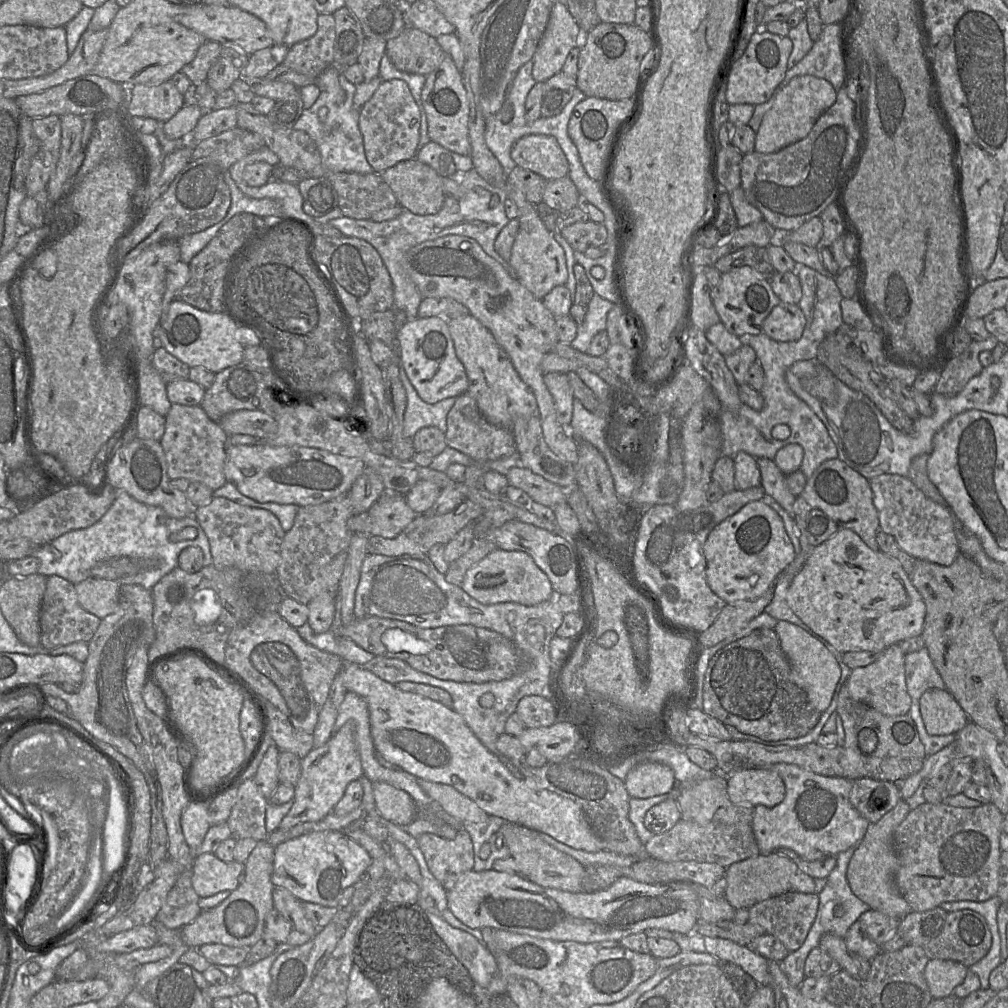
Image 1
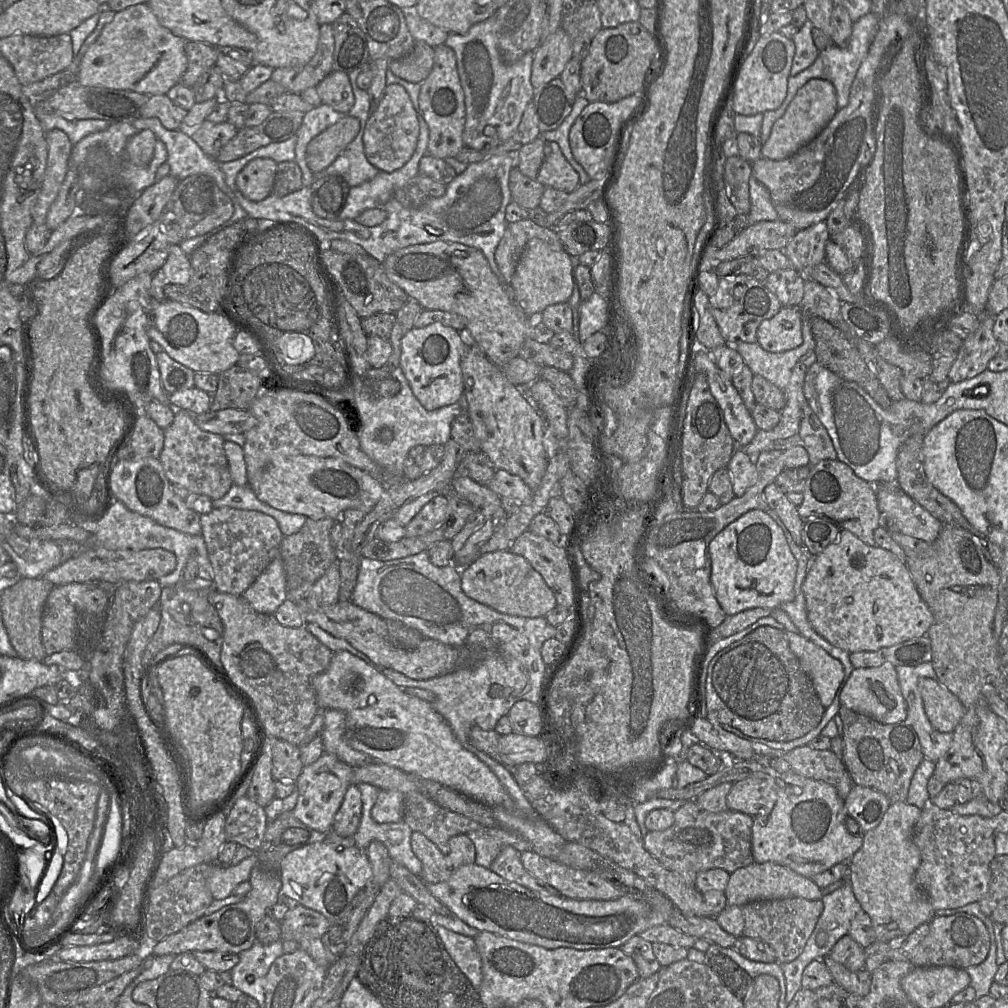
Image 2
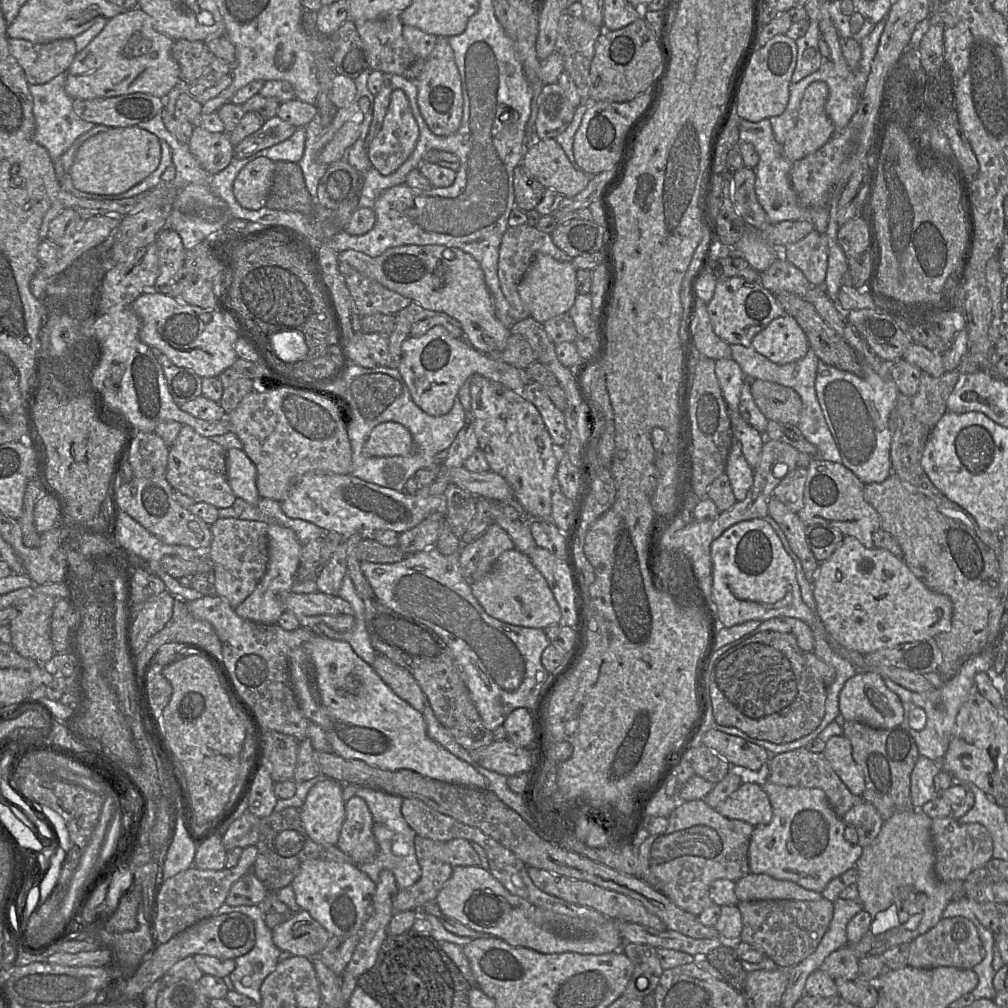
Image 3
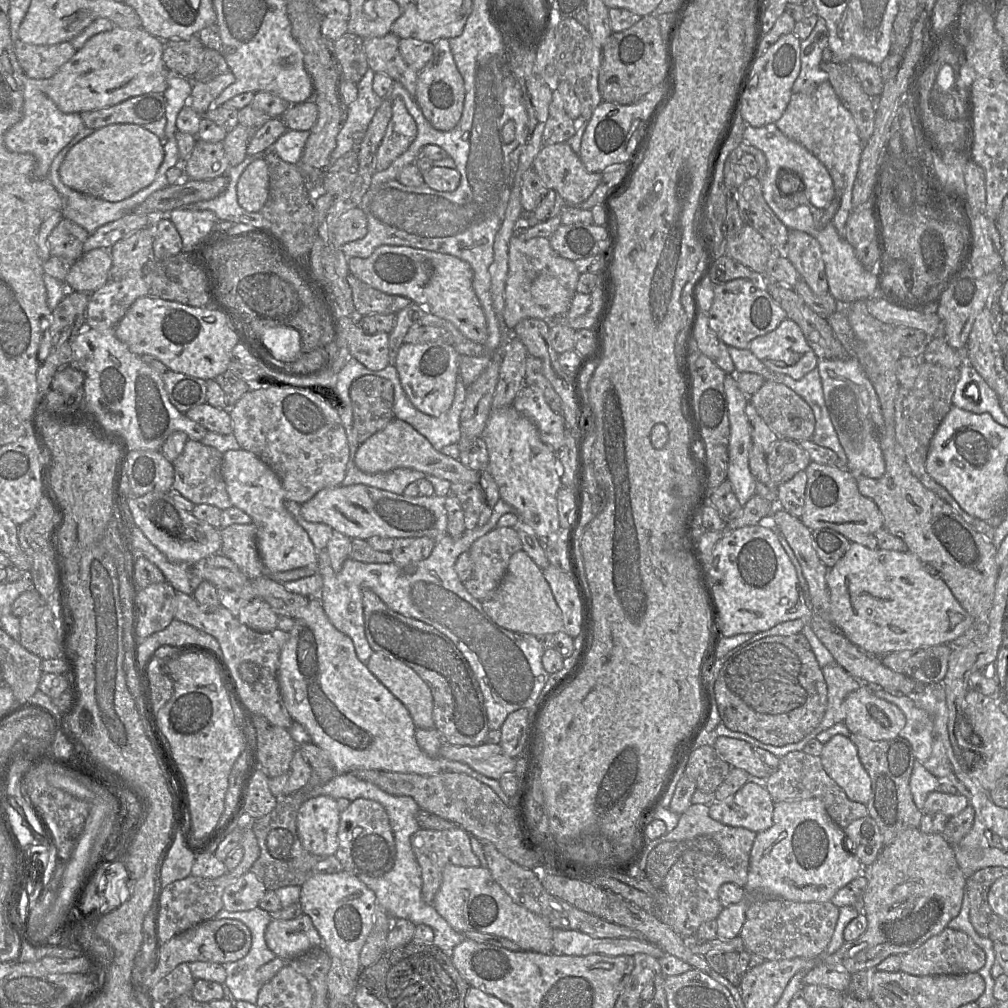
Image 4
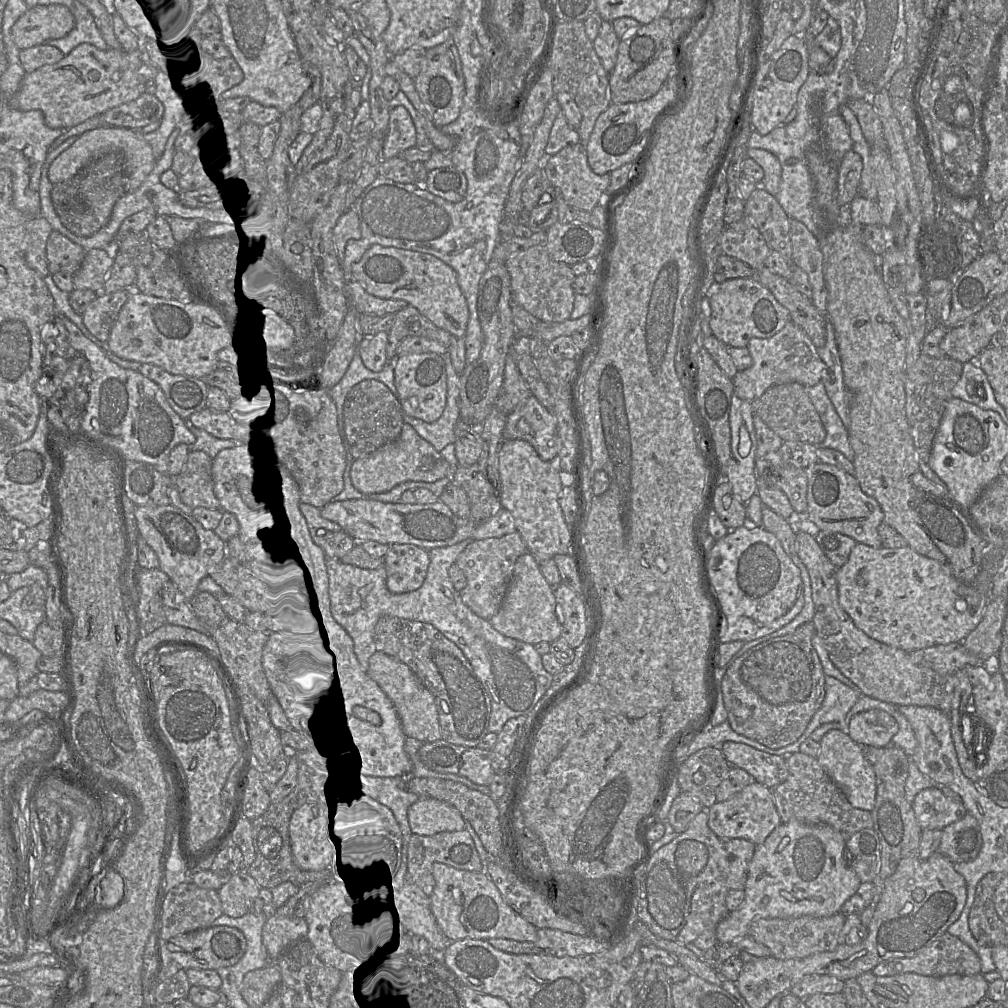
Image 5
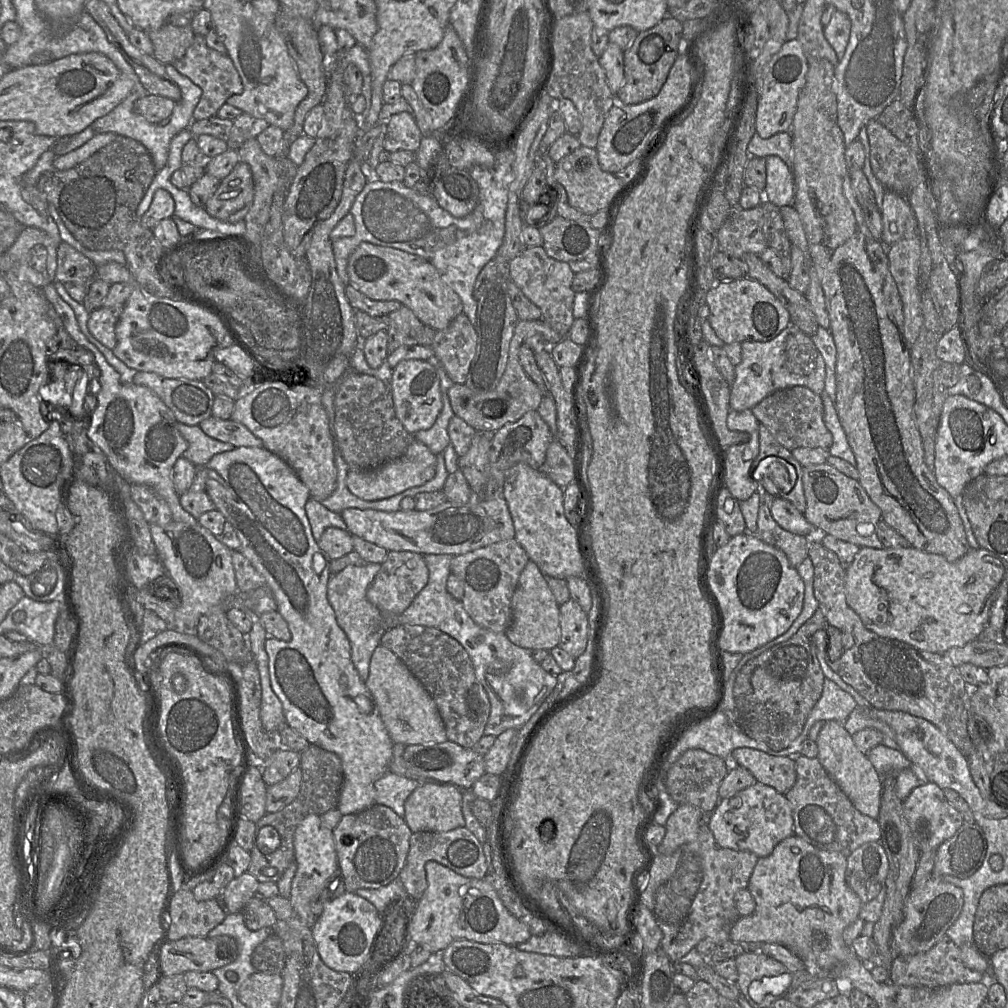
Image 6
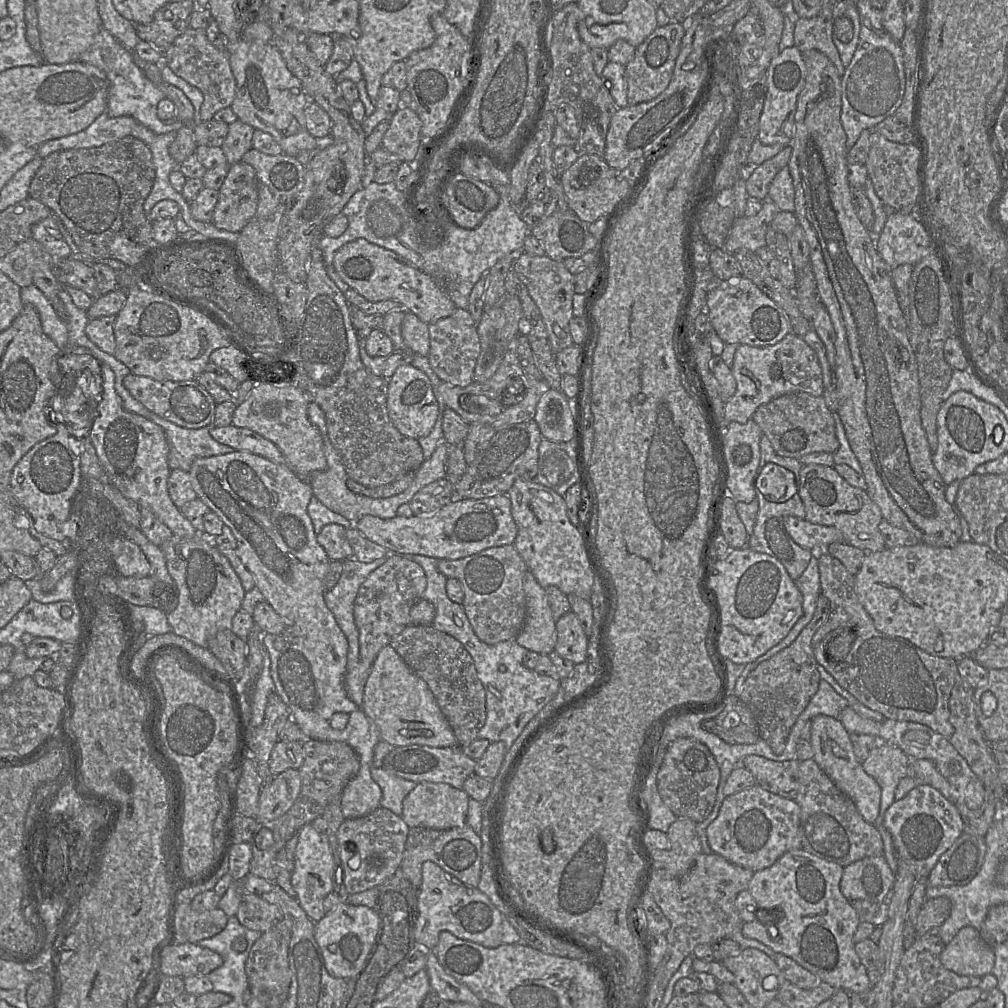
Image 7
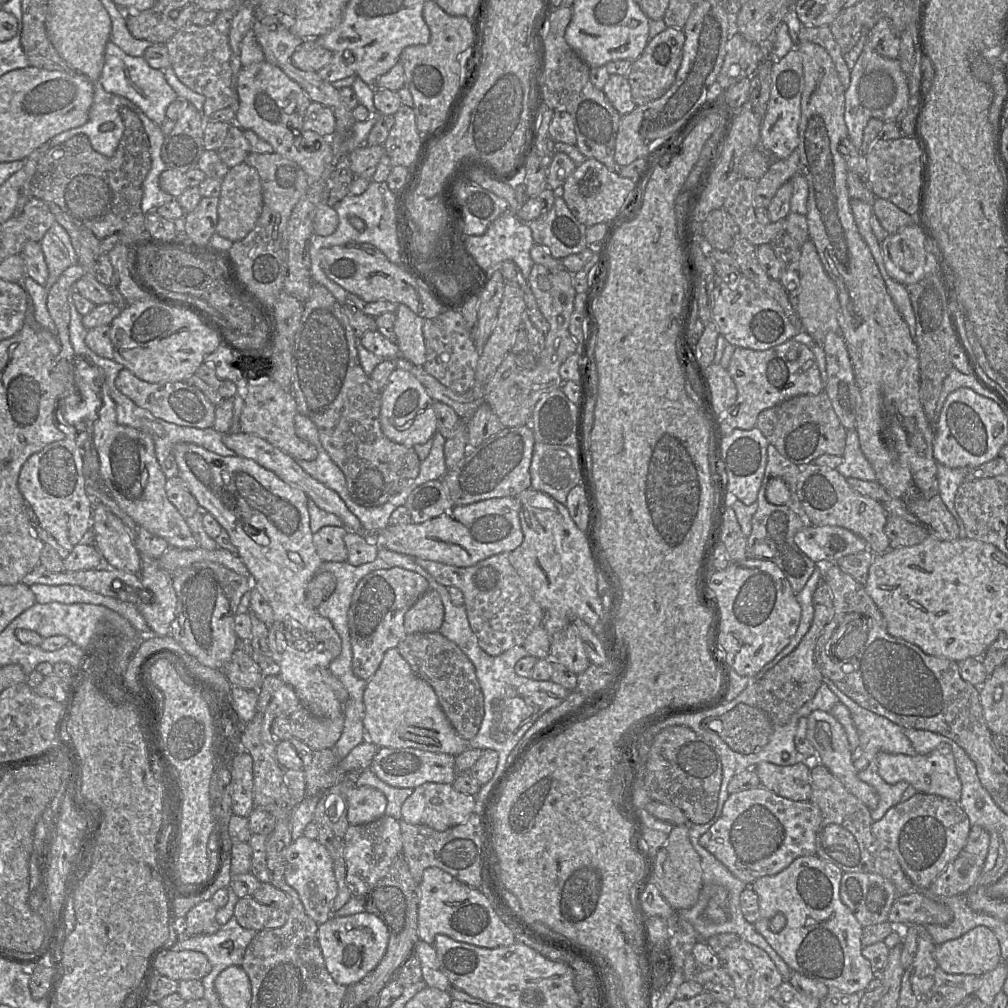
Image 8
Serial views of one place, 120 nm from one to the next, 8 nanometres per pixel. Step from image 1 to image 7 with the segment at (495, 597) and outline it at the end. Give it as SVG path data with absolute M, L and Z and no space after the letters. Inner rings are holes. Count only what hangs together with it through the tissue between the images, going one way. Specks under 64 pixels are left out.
M528 570L523 577L526 618L515 638L518 645L540 655L549 655L556 645L556 621L543 588Z

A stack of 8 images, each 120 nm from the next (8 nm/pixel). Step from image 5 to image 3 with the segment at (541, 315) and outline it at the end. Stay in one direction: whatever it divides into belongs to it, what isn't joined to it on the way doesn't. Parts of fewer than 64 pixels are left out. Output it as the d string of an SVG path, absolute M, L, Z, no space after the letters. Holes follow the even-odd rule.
M524 223L506 229L499 247L498 278L504 297L509 303L510 316L515 322L530 317L528 308L520 298L518 285L536 254L548 254L559 261L571 261L573 259L553 243L551 234L540 231L535 226Z

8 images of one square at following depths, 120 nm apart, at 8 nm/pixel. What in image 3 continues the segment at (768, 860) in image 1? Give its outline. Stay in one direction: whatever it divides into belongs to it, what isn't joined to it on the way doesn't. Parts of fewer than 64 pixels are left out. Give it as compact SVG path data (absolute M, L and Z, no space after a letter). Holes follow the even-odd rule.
M749 873L735 882L735 895L739 902L764 900L818 901L821 893L807 890L789 881L766 874Z

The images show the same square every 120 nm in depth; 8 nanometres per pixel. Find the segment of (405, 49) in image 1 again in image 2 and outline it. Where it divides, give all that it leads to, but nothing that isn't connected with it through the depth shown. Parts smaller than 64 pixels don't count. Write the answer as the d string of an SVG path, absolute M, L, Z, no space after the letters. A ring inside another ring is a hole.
M415 41L412 51L406 56L391 60L388 69L397 77L411 83L421 83L430 74L434 64L434 48L423 41Z

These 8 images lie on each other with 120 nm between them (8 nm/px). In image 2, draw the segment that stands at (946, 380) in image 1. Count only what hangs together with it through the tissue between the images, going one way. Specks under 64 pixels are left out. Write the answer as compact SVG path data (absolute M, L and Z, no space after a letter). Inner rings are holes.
M981 315L978 329L963 341L948 373L948 380L951 383L979 375L987 369L989 361L996 356L999 342L993 334L995 317Z

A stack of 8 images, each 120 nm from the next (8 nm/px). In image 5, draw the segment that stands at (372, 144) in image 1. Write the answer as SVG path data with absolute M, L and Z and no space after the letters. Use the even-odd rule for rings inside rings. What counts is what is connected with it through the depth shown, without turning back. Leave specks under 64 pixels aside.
M404 106L390 108L388 129L381 150L382 159L398 156L416 144L416 130L409 112Z

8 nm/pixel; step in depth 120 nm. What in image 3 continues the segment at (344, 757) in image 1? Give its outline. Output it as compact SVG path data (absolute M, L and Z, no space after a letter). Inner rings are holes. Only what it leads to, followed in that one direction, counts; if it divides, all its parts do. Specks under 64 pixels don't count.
M322 777L308 792L300 810L306 833L316 843L336 845L345 820L343 784Z

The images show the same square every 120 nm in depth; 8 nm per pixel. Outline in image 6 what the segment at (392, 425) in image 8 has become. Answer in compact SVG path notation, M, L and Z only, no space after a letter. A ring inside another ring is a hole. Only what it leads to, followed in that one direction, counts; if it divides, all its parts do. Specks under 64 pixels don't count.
M408 359L393 368L391 390L397 418L412 435L430 429L441 412L443 403L437 370L426 360Z

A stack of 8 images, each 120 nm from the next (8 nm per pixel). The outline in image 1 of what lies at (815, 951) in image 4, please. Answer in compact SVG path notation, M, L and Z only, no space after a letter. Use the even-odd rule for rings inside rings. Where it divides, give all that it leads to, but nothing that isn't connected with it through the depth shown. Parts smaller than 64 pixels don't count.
M787 892L748 908L751 924L760 926L766 934L773 935L780 940L789 952L798 950L806 940L812 927L819 907L817 894L804 894L799 892Z

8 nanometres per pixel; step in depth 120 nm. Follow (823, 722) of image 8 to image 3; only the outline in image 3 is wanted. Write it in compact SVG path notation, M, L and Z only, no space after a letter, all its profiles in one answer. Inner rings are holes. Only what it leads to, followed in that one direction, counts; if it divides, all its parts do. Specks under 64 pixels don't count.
M832 736L823 751L833 770L851 793L862 796L865 789L863 773L852 757L852 746L844 736Z

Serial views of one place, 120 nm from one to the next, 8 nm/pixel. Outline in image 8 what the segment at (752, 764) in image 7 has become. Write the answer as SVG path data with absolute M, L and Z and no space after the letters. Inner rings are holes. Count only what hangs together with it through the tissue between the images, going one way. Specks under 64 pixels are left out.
M804 760L789 766L760 762L754 770L762 787L793 801L809 801L811 797L810 762Z

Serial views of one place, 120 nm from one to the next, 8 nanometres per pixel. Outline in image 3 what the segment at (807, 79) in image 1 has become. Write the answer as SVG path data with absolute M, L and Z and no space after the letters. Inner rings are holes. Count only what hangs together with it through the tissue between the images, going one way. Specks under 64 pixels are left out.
M812 82L804 91L796 123L782 144L783 156L796 162L820 149L831 138L835 126L826 114L828 85Z

